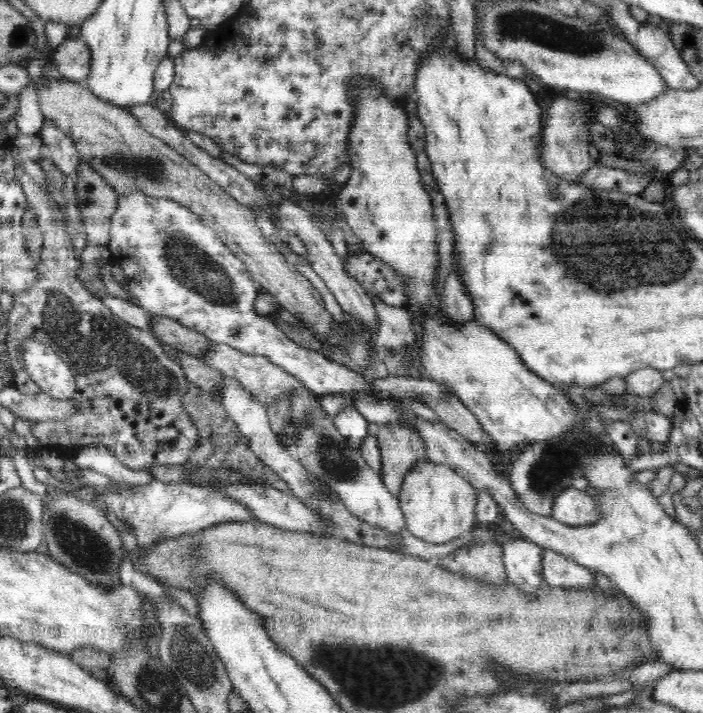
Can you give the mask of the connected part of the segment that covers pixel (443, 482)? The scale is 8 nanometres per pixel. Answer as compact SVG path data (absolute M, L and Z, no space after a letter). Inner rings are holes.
M426 456L406 474L399 506L405 516L408 531L426 542L444 544L476 527L476 500L477 490L462 475L449 466L430 462Z

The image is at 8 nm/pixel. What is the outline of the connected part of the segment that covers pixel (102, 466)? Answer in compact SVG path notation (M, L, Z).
M101 444L84 445L75 452L74 462L78 468L90 468L108 476L117 484L127 486L143 485L152 482L155 478L148 472L132 470L122 466L118 457Z

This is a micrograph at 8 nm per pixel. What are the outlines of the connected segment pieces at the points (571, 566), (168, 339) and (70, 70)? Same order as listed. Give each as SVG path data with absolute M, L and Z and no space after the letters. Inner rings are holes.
M545 549L542 556L542 575L547 585L554 588L595 588L596 574L567 556L552 549Z
M151 313L150 315L152 315L152 332L161 344L170 345L200 361L207 358L212 344L210 339L170 318Z
M72 38L63 40L53 50L49 60L64 78L83 83L89 73L91 56L83 40Z

